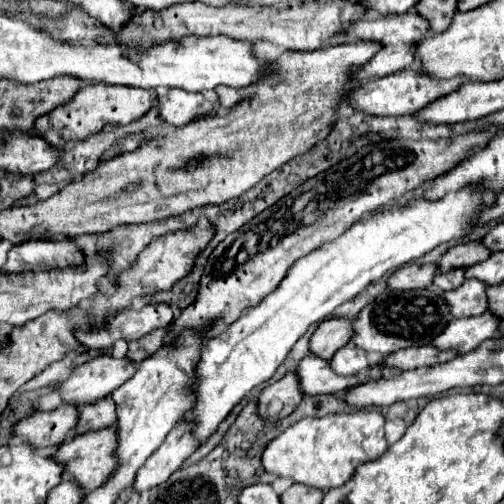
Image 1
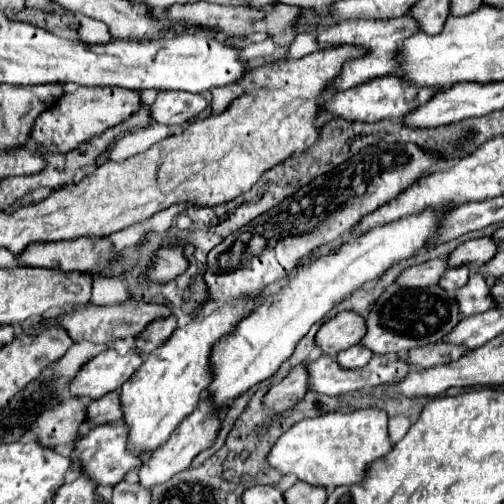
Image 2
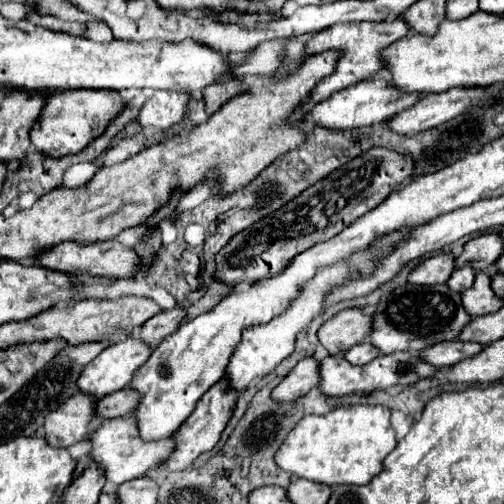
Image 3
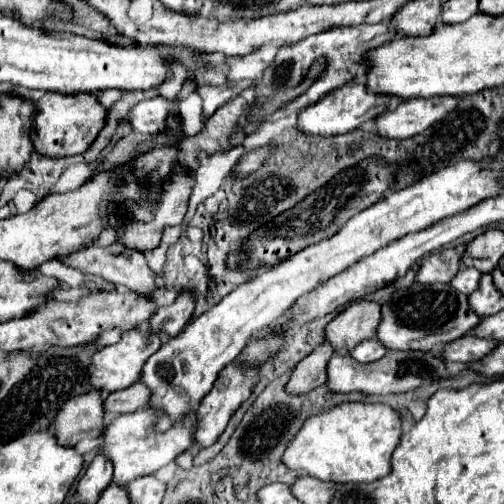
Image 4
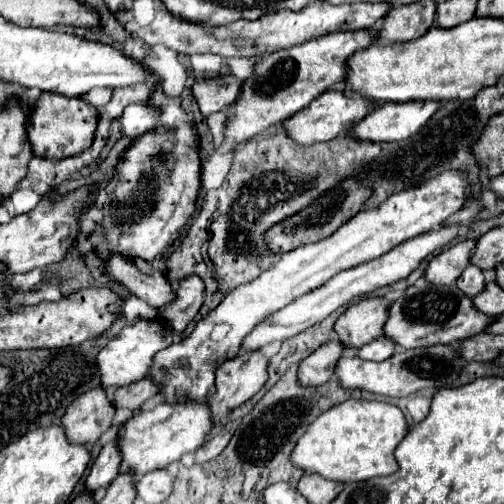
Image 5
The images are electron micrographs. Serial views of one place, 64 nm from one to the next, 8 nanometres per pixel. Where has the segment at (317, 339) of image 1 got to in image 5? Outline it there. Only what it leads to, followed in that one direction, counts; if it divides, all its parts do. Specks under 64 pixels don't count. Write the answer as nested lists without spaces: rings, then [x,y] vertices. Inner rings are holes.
[[[362,298],[350,306],[334,326],[340,342],[348,348],[360,348],[384,336],[388,304],[390,300],[386,298]]]

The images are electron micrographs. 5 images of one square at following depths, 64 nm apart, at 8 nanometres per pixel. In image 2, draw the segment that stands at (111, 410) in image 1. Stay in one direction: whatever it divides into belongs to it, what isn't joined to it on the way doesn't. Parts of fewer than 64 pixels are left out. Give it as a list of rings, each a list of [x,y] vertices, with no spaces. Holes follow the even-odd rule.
[[[110,392],[108,396],[102,396],[100,400],[94,400],[88,406],[86,422],[90,424],[90,428],[94,428],[100,424],[118,422],[122,418],[124,418],[124,412],[120,408],[120,392]]]

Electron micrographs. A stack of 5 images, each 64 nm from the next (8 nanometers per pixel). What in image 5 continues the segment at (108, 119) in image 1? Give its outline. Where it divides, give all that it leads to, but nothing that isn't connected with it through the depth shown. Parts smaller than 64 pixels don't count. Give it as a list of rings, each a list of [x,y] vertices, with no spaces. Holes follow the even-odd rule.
[[[40,94],[36,100],[28,124],[26,134],[28,142],[32,146],[34,156],[40,158],[68,158],[68,154],[80,154],[86,148],[90,148],[90,142],[94,140],[98,124],[98,112],[94,106],[82,102],[80,98],[68,98],[68,96],[56,96],[56,94]]]

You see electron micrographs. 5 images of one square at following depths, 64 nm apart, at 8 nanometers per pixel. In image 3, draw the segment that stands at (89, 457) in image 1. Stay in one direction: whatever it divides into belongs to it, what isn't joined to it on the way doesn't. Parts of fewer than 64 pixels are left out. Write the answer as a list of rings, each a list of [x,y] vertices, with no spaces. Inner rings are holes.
[[[122,416],[116,420],[106,420],[90,438],[92,442],[92,458],[94,462],[104,466],[106,480],[120,486],[128,480],[144,476],[148,470],[154,470],[156,466],[164,464],[166,458],[174,452],[174,436],[164,438],[164,440],[154,440],[154,442],[144,442],[140,440],[138,428],[136,428],[136,418],[134,416]]]

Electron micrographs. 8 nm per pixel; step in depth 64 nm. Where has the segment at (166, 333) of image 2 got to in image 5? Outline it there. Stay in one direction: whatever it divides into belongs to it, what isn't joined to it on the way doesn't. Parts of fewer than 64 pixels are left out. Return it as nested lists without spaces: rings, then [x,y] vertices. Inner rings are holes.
[[[186,276],[184,280],[180,280],[176,302],[160,310],[158,318],[174,332],[182,332],[198,314],[202,302],[204,302],[204,282],[200,280],[200,276]]]

